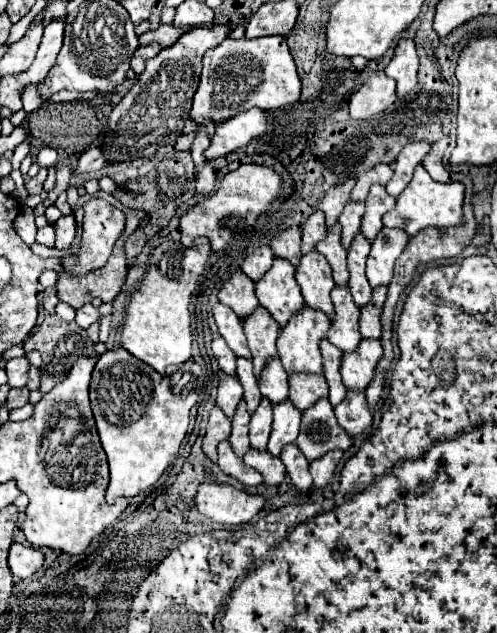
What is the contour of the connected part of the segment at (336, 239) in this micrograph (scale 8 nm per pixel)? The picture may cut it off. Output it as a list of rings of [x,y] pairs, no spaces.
[[[338,222],[334,224],[332,230],[328,230],[326,240],[322,240],[322,244],[318,244],[316,250],[322,252],[326,256],[326,260],[330,262],[332,272],[334,272],[334,282],[336,284],[346,284],[348,282],[346,250],[340,244],[340,228],[338,228]]]

